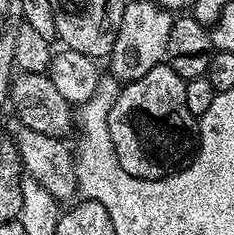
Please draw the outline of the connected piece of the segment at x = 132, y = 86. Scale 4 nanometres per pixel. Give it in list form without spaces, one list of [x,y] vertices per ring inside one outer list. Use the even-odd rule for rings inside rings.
[[[161,63],[138,78],[125,83],[120,89],[114,106],[108,112],[108,129],[110,130],[110,142],[118,154],[118,162],[122,162],[122,170],[134,178],[143,180],[160,180],[166,176],[166,170],[176,164],[176,160],[168,158],[168,152],[188,152],[190,144],[188,138],[194,129],[198,127],[198,118],[186,110],[186,82],[170,66]]]

